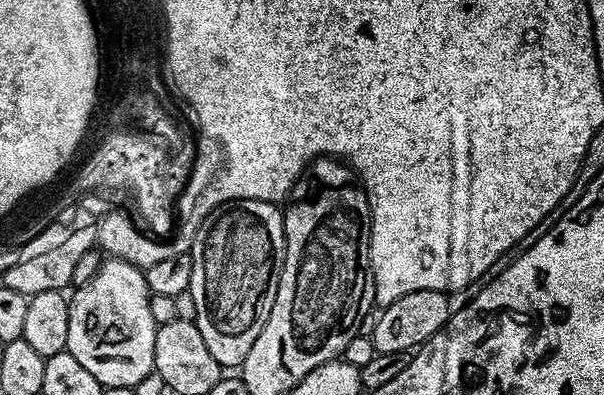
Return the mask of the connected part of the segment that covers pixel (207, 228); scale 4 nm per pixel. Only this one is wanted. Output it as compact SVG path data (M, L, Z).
M243 199L227 201L211 211L194 237L191 250L191 283L189 294L195 299L195 321L207 351L223 367L240 367L251 351L251 343L259 339L267 315L275 303L279 279L285 262L285 218L282 210L272 201Z

